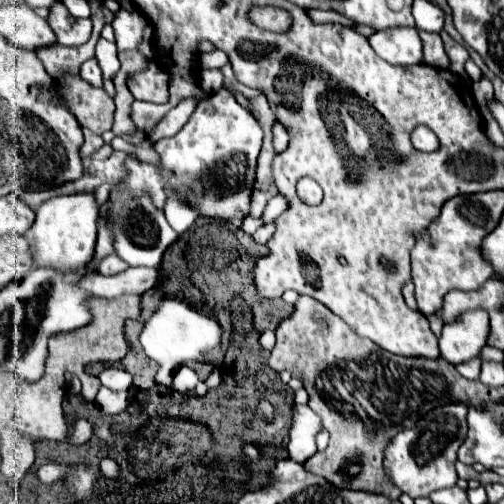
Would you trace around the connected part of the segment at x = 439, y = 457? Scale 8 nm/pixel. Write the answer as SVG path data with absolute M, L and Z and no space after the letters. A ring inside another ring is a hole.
M448 404L428 412L414 428L402 430L384 452L386 476L408 496L430 496L434 490L456 486L456 452L466 438L466 404Z

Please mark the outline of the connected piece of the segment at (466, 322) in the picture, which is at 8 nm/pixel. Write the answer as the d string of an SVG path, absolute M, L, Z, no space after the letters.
M484 310L466 312L464 320L446 324L440 334L440 356L450 364L476 358L486 344L488 314Z

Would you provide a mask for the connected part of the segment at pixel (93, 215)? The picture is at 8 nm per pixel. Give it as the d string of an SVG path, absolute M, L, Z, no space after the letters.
M92 194L56 196L56 198L46 200L36 210L36 220L26 234L26 238L30 242L30 248L32 248L32 268L50 266L52 270L58 270L60 274L70 274L70 270L82 270L82 266L86 266L86 262L90 262L90 258L94 258L94 242L98 238L96 218L98 218L98 204L94 202Z

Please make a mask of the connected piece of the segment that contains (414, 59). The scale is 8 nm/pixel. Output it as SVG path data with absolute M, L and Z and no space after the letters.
M390 28L368 36L372 50L394 66L422 62L422 40L416 28Z

